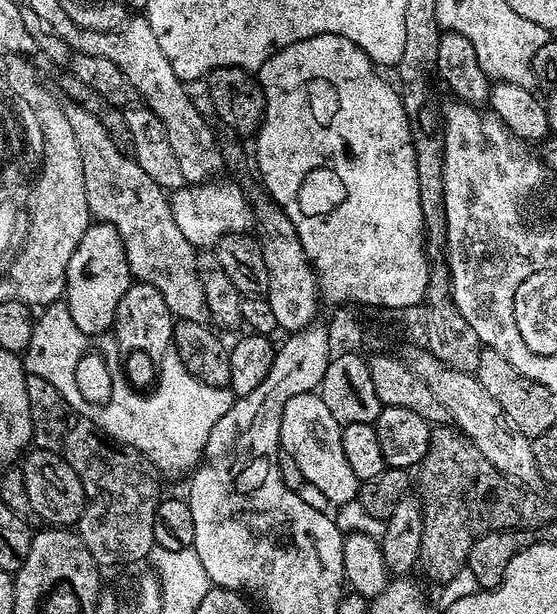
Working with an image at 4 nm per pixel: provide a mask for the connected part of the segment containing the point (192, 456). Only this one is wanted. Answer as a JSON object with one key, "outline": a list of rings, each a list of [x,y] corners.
{"outline":[[[171,349],[158,361],[158,378],[150,392],[152,395],[144,395],[148,393],[141,393],[126,378],[113,378],[106,396],[108,404],[94,415],[97,428],[108,438],[115,439],[117,443],[128,443],[134,449],[138,449],[156,466],[161,476],[180,475],[183,471],[191,472],[203,456],[204,446],[210,437],[210,429],[218,425],[218,417],[222,417],[222,413],[226,413],[226,409],[230,409],[234,402],[232,391],[202,385],[202,381],[198,381],[190,373],[190,369],[182,365],[182,357],[178,357],[176,350]]]}

